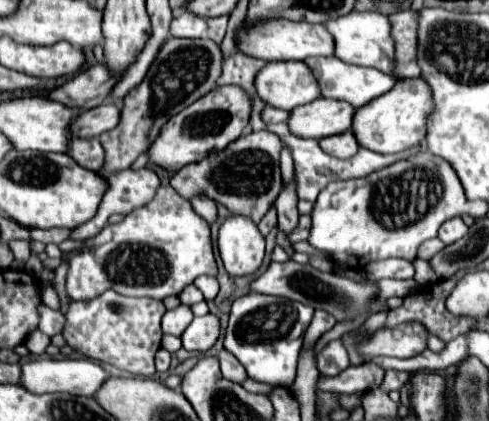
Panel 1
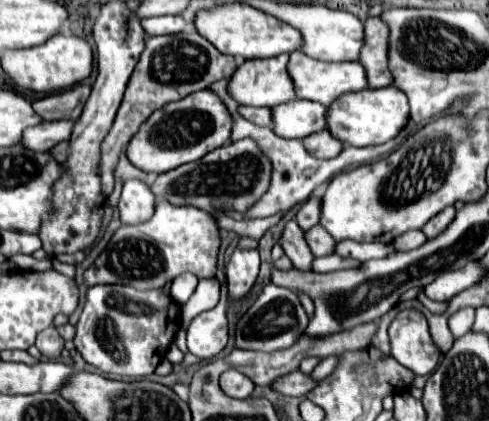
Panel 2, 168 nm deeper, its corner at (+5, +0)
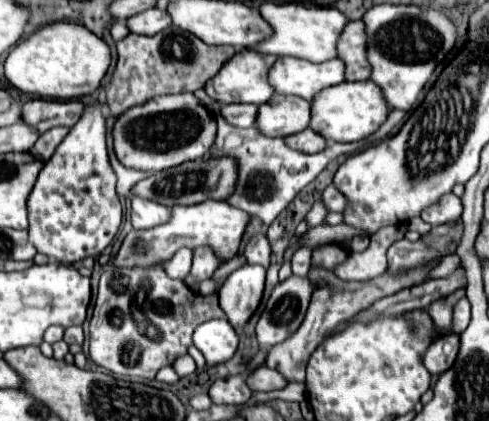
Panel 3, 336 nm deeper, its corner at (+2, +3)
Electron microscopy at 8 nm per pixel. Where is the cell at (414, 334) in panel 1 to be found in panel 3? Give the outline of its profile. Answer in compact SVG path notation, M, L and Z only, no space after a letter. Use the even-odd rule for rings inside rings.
M447 334L447 336L441 336L439 340L435 340L429 346L427 354L423 356L423 362L425 362L425 366L431 374L439 376L447 368L451 368L457 354L459 354L459 336Z

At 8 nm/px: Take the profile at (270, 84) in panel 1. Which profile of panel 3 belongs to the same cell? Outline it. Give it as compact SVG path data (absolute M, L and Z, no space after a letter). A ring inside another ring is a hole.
M241 50L237 52L227 64L223 64L223 68L211 78L211 84L207 84L205 92L219 104L263 104L273 96L273 88L267 82L267 72L273 66L275 56L267 56L267 54L259 54L253 50Z

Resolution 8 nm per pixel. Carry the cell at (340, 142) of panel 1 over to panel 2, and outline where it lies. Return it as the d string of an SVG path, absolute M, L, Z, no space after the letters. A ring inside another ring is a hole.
M324 129L320 133L314 133L314 135L306 137L304 147L308 149L310 155L314 155L318 159L330 159L330 157L340 155L344 145L340 141L336 141L328 129Z

